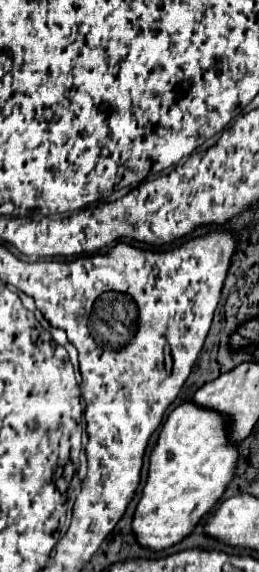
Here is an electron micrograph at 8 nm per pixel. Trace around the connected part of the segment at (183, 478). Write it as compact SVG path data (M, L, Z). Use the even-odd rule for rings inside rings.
M181 403L179 407L175 407L169 413L167 421L163 423L155 447L149 455L147 483L143 487L143 495L137 503L131 523L131 531L135 533L137 543L145 549L161 551L187 537L195 529L195 525L203 519L203 515L207 515L207 511L223 495L227 483L233 479L237 457L239 457L237 447L225 435L225 419L217 415L217 411L207 411L193 403Z

